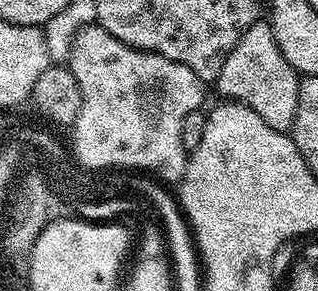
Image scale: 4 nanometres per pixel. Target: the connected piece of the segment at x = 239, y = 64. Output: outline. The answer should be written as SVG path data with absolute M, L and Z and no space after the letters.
M260 20L244 32L241 40L237 40L233 52L229 52L225 64L221 64L221 72L213 86L223 93L224 99L253 108L253 112L257 112L257 116L261 116L269 128L287 132L295 122L300 81L300 75L296 74L289 60L281 56L281 48L277 48L270 21Z

